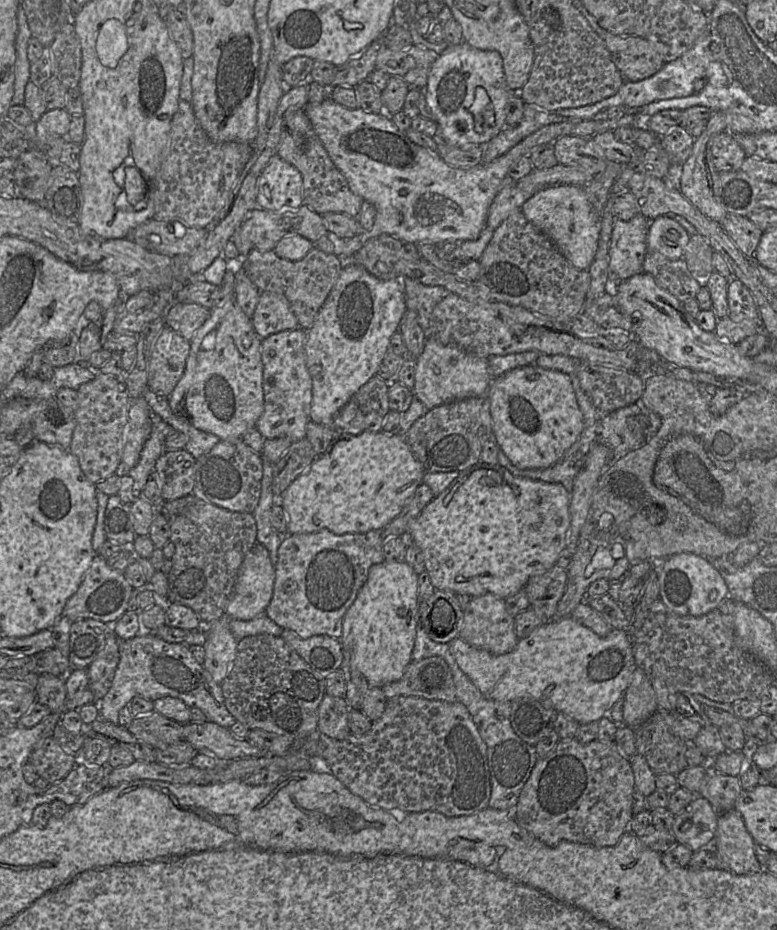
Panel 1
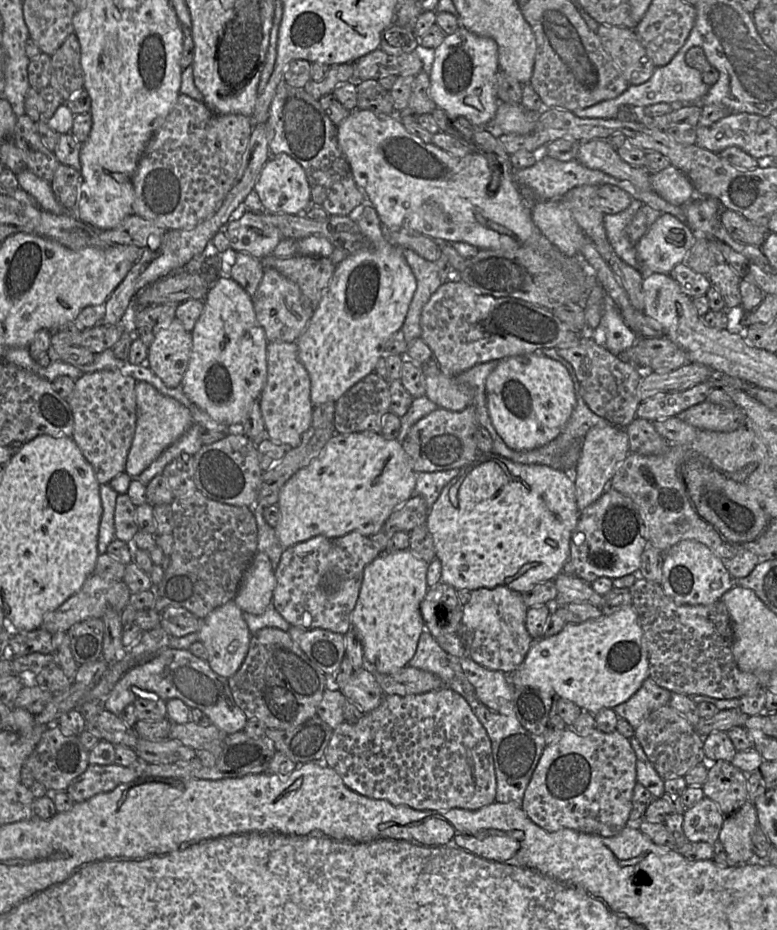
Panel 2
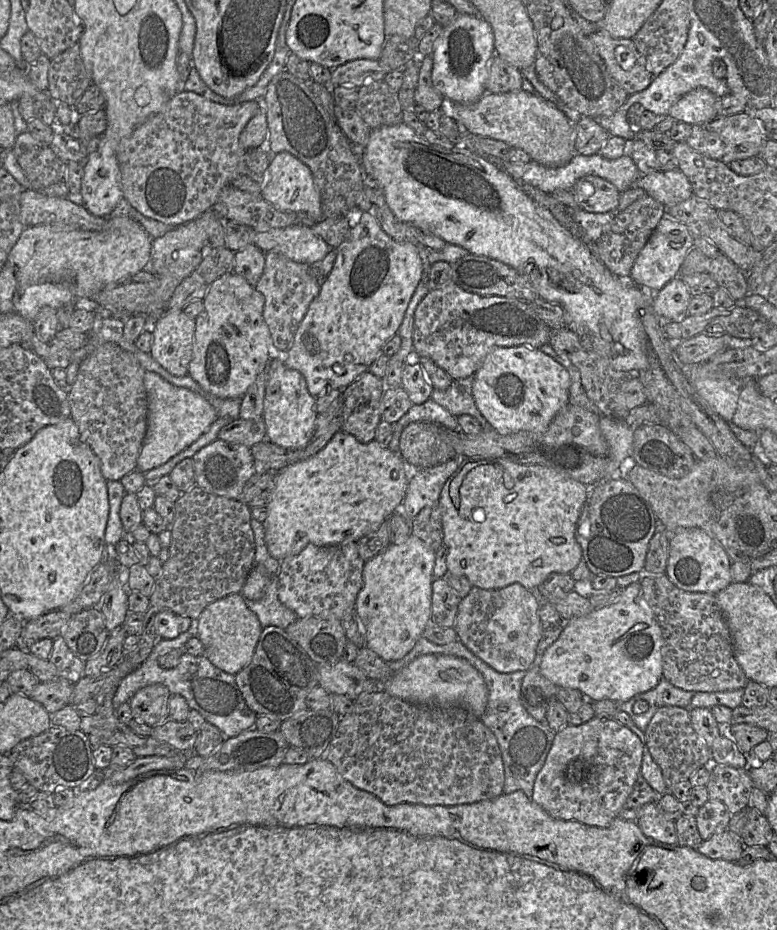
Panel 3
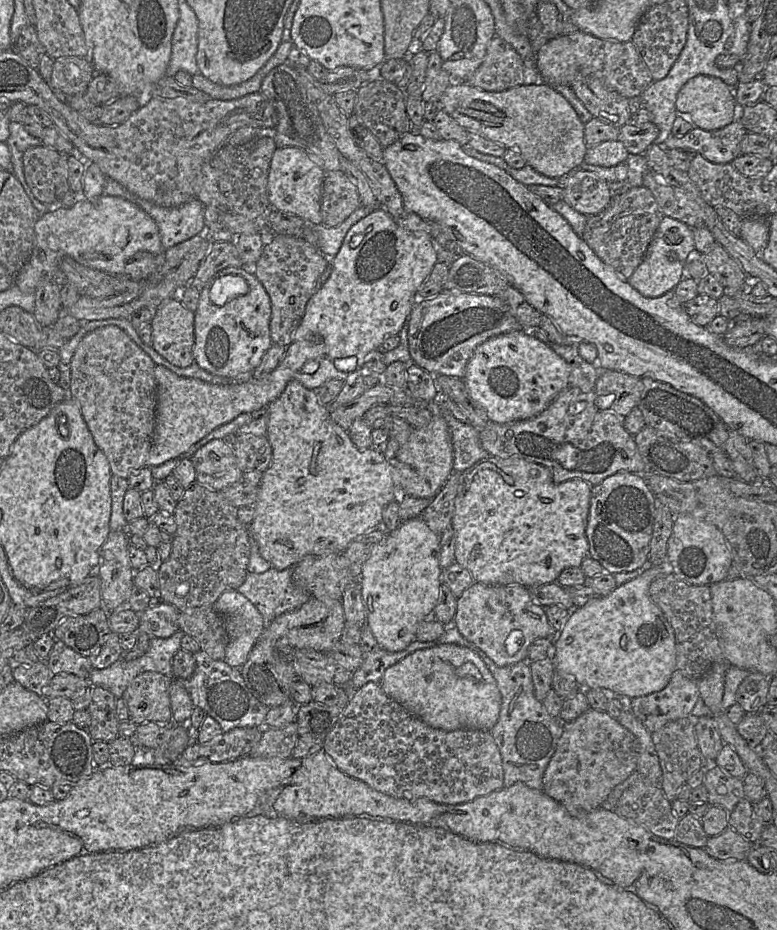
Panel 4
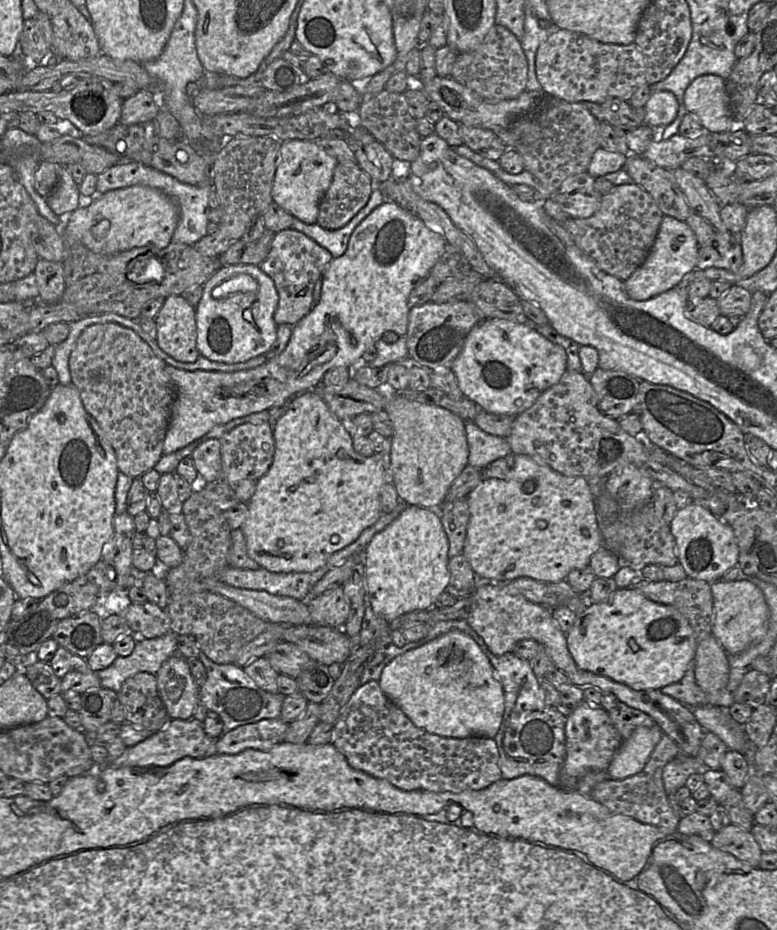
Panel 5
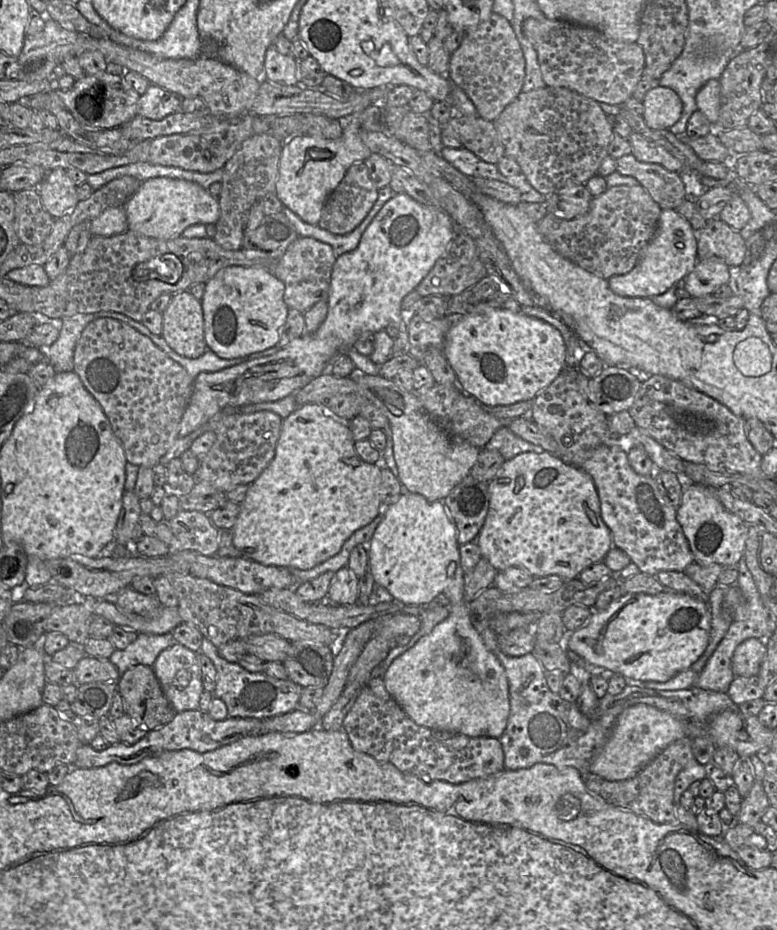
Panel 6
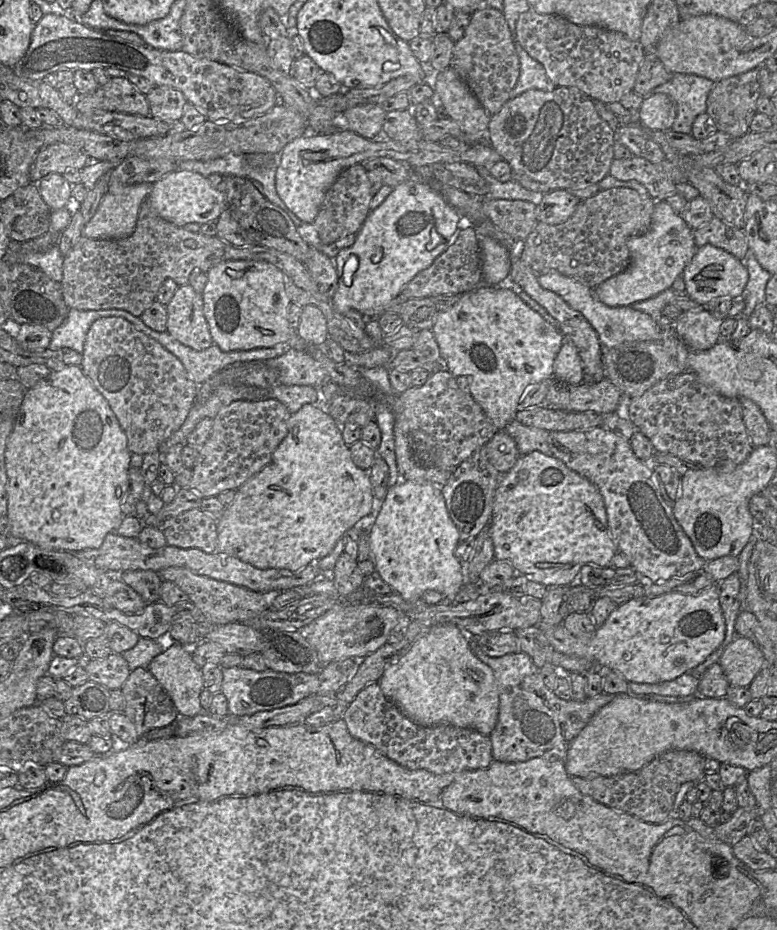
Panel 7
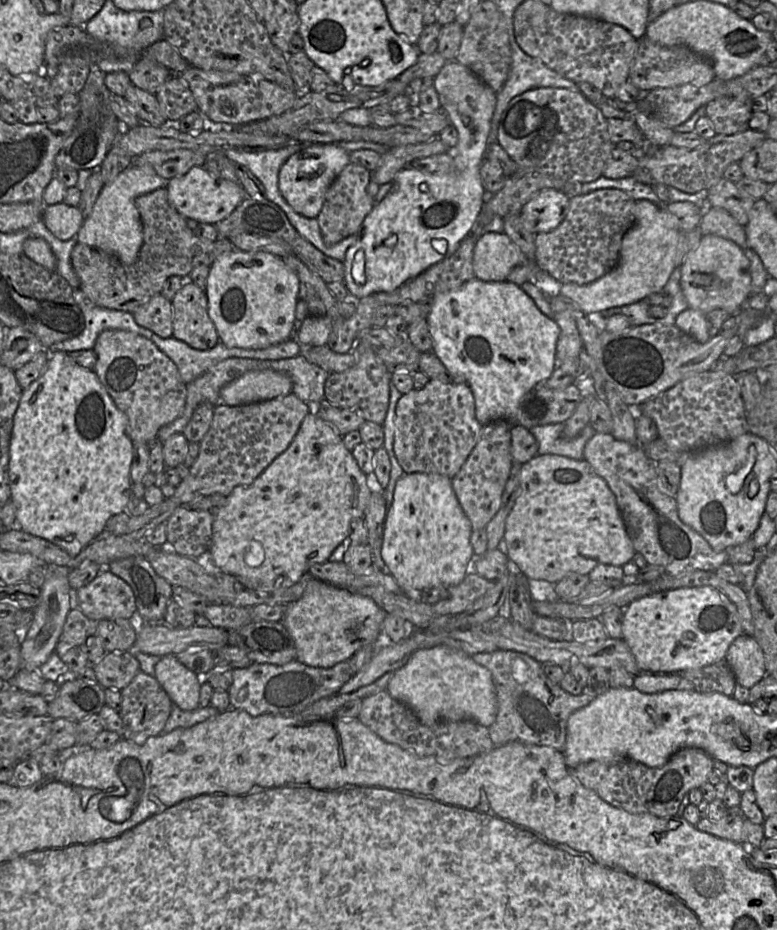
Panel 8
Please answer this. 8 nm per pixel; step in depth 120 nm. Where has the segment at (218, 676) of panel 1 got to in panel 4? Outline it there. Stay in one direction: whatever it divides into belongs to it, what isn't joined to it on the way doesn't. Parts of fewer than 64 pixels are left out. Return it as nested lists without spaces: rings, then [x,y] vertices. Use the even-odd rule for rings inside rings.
[[[228,590],[213,605],[222,617],[228,635],[223,661],[234,668],[241,668],[265,630],[262,615],[240,592]]]

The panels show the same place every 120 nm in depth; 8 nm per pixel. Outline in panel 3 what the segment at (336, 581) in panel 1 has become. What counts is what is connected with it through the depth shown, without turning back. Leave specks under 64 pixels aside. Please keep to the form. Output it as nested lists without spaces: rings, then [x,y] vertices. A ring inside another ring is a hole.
[[[356,542],[331,546],[308,544],[299,554],[280,562],[277,573],[278,597],[298,618],[318,617],[342,620],[356,603],[363,587],[365,561],[360,557]]]

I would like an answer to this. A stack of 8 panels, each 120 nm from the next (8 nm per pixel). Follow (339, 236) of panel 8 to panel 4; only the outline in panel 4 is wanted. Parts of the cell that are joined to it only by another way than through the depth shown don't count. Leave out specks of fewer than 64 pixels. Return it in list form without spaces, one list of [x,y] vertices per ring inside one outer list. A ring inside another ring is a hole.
[[[341,170],[326,173],[321,204],[322,224],[336,227],[361,206],[359,193]]]

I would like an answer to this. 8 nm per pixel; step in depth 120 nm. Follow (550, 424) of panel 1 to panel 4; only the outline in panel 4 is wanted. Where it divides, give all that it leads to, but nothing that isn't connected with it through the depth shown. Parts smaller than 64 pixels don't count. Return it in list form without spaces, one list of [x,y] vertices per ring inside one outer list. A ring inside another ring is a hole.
[[[524,331],[491,337],[480,344],[463,379],[471,398],[499,424],[534,417],[569,386],[571,366],[549,346]]]

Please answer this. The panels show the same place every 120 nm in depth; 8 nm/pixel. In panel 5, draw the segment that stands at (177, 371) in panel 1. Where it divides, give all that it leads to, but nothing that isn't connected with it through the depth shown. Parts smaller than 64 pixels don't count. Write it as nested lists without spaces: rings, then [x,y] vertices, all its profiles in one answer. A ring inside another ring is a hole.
[[[171,295],[164,299],[164,303],[154,318],[157,327],[156,341],[159,347],[169,356],[180,362],[195,362],[200,353],[197,349],[196,308],[192,306],[184,295]]]

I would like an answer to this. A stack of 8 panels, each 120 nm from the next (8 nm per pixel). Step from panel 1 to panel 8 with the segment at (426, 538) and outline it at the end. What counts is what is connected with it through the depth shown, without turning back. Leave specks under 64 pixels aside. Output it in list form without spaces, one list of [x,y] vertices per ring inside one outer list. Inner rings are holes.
[[[555,454],[537,455],[521,466],[519,493],[506,518],[502,548],[515,571],[536,584],[553,586],[572,572],[588,575],[599,564],[623,566],[631,562],[636,554],[616,497],[606,481],[586,460]]]

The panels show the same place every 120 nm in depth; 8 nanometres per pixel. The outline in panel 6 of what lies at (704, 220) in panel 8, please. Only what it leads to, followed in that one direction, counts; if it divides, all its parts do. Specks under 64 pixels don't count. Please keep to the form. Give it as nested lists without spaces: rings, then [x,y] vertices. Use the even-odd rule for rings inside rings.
[[[718,218],[696,231],[697,260],[721,258],[729,267],[740,266],[746,256],[744,231],[736,231]]]

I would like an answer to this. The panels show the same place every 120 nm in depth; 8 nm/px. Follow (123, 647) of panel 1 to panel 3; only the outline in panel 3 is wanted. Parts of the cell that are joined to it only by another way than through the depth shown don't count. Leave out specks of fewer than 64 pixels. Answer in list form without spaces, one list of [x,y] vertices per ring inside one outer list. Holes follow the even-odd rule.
[[[195,625],[194,629],[189,629],[177,638],[158,639],[148,658],[119,683],[113,697],[114,709],[128,702],[141,688],[152,684],[163,684],[169,689],[171,695],[184,697],[190,709],[197,710],[207,722],[216,726],[225,738],[235,737],[254,728],[257,714],[246,704],[236,684],[235,675],[217,668],[205,655],[194,656],[184,651],[176,667],[166,669],[159,665],[159,657],[175,649],[184,649],[187,641],[193,636],[196,636]]]

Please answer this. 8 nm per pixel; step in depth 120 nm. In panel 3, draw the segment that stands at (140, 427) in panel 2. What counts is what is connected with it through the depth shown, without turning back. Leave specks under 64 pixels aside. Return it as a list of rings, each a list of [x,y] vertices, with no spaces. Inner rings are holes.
[[[153,371],[144,373],[147,431],[137,459],[137,470],[146,473],[163,465],[196,441],[218,418],[215,408],[200,394],[171,384]]]

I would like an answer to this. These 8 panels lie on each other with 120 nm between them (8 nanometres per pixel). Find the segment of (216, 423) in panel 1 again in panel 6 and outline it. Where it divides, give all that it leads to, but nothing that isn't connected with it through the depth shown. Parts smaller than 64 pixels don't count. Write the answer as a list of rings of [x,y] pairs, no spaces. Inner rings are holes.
[[[229,266],[219,270],[205,284],[205,290],[201,298],[204,338],[207,348],[220,358],[234,359],[276,346],[280,337],[280,328],[284,325],[290,310],[283,298],[283,282],[268,269]]]

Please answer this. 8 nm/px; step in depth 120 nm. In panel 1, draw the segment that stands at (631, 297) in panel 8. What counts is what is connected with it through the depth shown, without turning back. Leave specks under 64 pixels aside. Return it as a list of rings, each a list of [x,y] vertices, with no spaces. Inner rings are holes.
[[[660,215],[651,220],[647,232],[647,248],[657,251],[671,260],[683,258],[689,242],[688,232],[669,215]]]

